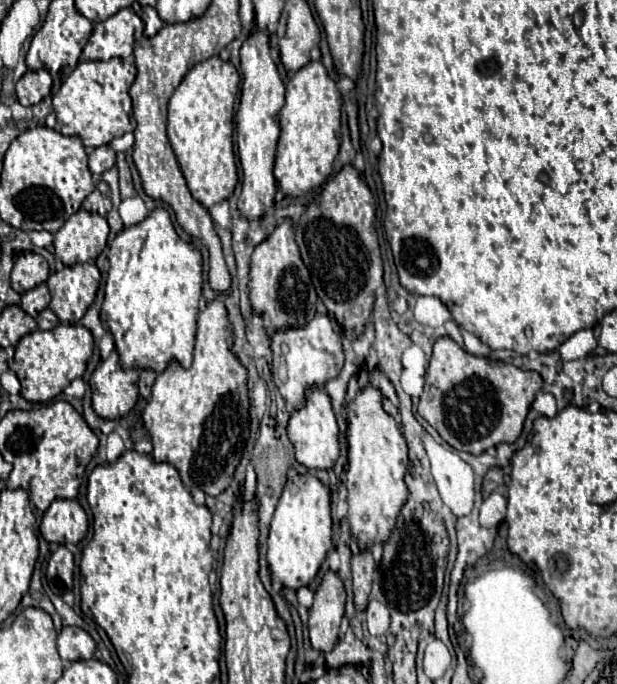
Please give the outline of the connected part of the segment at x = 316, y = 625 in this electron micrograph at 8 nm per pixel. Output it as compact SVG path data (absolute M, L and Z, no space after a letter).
M327 571L315 591L315 601L309 609L309 639L313 649L331 651L339 639L339 627L345 613L345 585L335 571Z

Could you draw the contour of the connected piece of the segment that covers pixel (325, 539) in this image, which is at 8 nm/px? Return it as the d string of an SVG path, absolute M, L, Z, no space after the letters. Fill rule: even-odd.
M291 473L287 479L287 485L283 489L283 495L277 503L275 515L271 519L271 529L269 529L269 539L267 539L267 563L269 563L269 571L271 571L271 579L283 583L285 587L293 587L299 589L301 585L309 585L313 581L313 577L317 575L329 545L331 545L331 505L329 505L331 493L325 487L325 483L321 483L315 475L311 473Z

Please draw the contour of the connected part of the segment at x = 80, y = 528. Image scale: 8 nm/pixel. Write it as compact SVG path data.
M55 499L43 515L41 535L49 543L77 545L87 535L87 515L73 499Z

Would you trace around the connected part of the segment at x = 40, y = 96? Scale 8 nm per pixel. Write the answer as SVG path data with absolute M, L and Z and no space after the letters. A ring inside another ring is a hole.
M47 69L27 71L17 83L17 99L25 107L33 107L41 103L52 92L52 76Z

